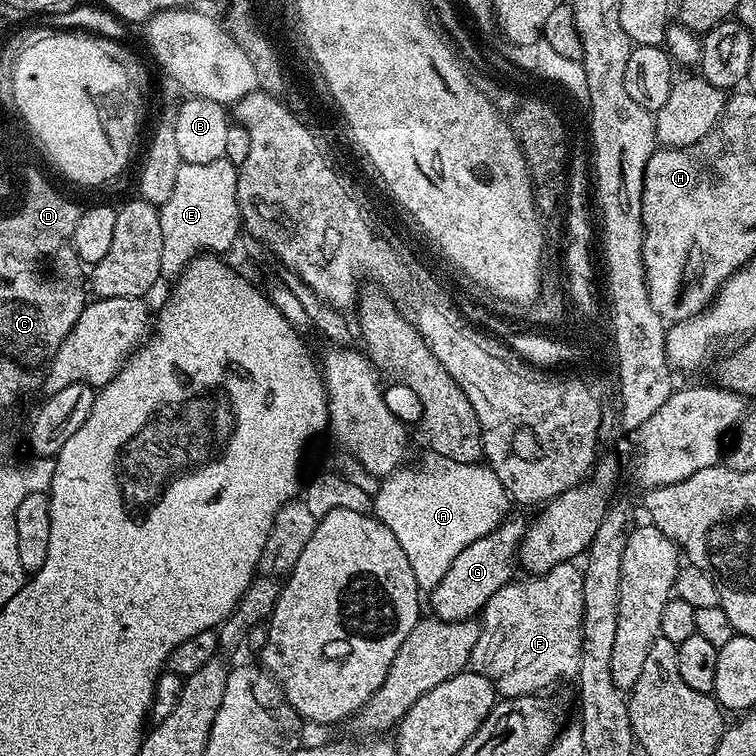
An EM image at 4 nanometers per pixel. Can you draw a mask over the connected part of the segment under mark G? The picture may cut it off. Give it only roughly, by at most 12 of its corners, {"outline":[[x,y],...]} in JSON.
{"outline":[[525,521],[470,542],[431,589],[437,620],[471,620],[513,579]]}

